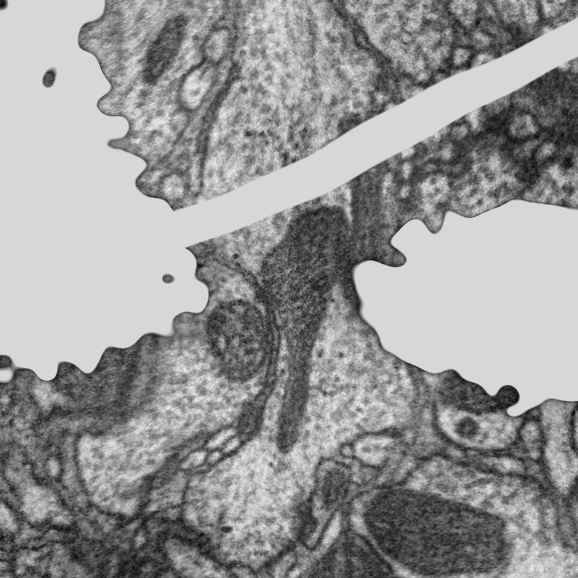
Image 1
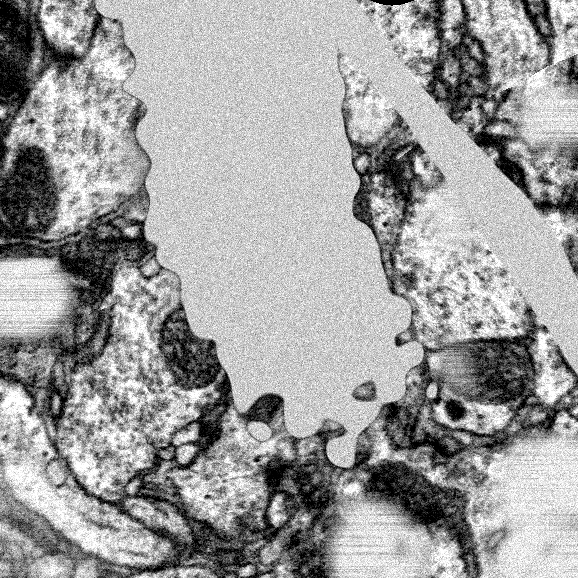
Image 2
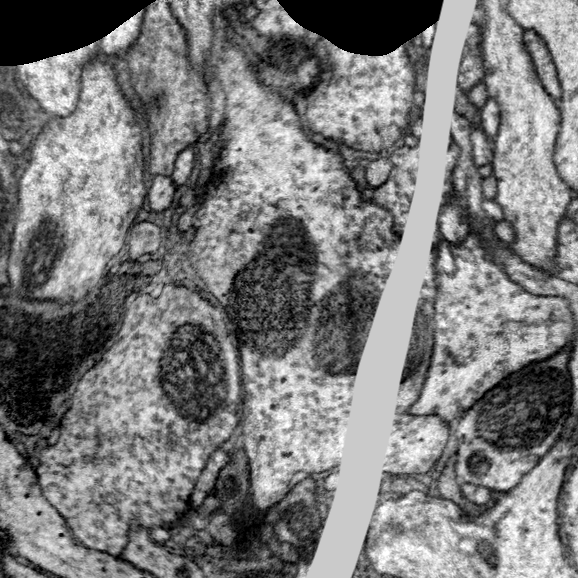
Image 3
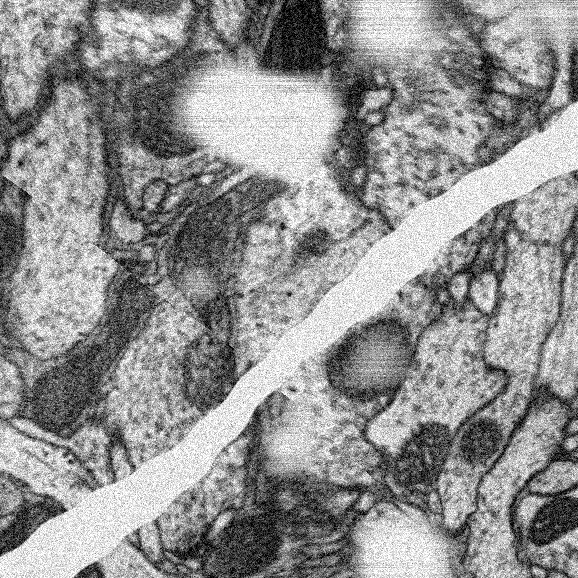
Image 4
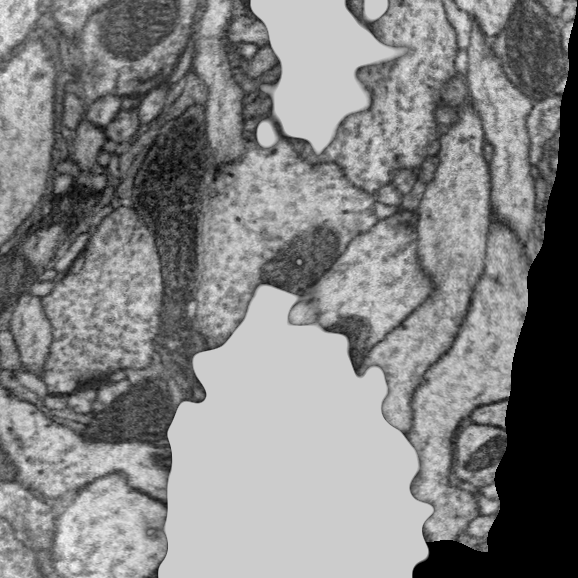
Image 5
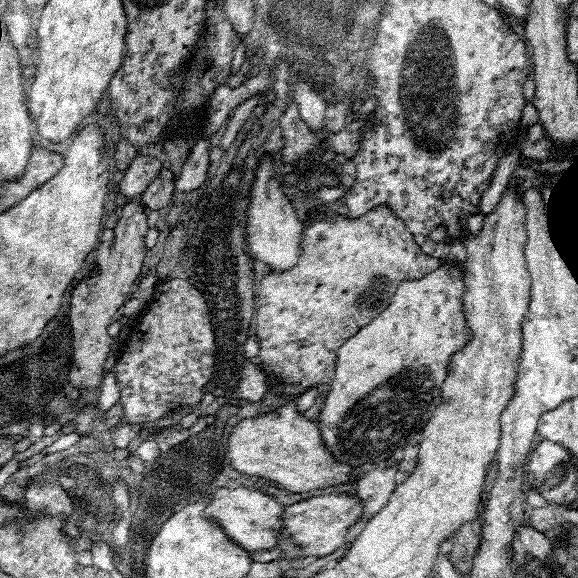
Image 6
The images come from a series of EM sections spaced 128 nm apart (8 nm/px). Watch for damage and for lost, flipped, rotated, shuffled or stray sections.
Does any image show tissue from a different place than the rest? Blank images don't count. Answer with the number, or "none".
none

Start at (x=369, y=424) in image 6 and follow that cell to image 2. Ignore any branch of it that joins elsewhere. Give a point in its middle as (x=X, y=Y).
(x=455, y=279)

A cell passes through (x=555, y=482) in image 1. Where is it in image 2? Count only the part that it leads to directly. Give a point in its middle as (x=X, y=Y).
(x=554, y=379)

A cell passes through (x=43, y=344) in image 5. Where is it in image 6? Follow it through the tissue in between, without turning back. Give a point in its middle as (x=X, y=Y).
(x=93, y=305)

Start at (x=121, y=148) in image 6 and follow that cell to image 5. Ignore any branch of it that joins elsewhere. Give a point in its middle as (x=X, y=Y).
(x=72, y=106)

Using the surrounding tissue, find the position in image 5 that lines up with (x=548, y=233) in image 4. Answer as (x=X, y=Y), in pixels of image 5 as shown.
(x=472, y=131)

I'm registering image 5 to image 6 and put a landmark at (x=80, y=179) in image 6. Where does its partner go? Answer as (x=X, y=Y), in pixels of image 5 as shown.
(x=15, y=122)

